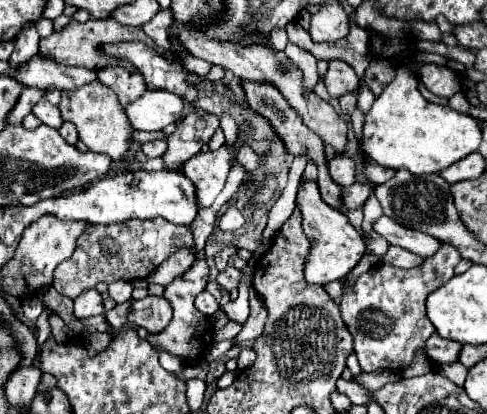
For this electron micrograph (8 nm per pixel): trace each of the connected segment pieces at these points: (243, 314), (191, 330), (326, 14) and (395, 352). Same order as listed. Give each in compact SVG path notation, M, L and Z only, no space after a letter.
M242 286L238 290L238 298L222 306L222 312L226 312L226 316L234 322L244 322L248 318L248 286Z
M198 258L190 270L186 274L182 274L180 278L176 278L174 282L170 282L164 290L164 296L166 300L170 300L172 304L172 310L174 310L174 318L172 322L168 324L166 332L160 332L158 336L148 336L148 342L158 348L158 350L166 350L166 352L172 352L176 356L182 356L186 362L194 362L198 358L202 358L202 354L208 350L210 342L212 342L212 330L214 326L210 324L210 318L202 316L196 308L194 308L194 298L206 288L208 284L208 276L210 276L210 270L208 270L208 264L204 258Z
M338 2L324 4L320 12L312 16L310 22L310 36L314 42L336 42L350 34L348 16L344 14L342 6Z
M442 242L434 256L410 270L378 264L362 274L352 290L346 290L344 286L340 302L342 320L354 338L354 352L364 372L400 372L412 366L416 352L424 350L426 340L436 332L426 316L426 298L454 276L454 268L460 260L460 252L452 244Z

